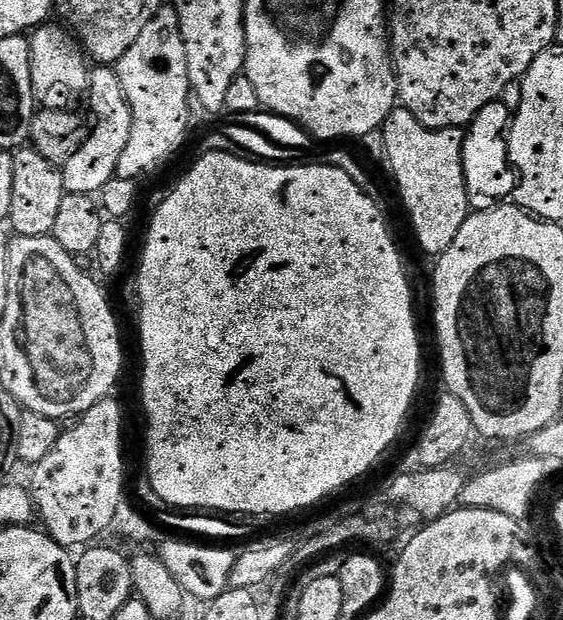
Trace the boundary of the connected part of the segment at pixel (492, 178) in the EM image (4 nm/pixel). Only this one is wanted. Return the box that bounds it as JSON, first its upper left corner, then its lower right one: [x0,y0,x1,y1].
[463,102,517,211]

